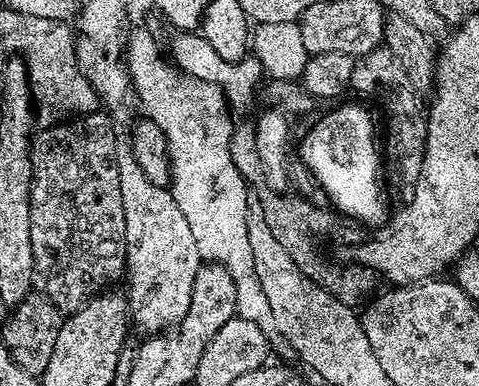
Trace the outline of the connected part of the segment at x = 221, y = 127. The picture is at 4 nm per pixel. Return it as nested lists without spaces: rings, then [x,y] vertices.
[[[144,26],[130,31],[125,45],[125,67],[133,80],[133,91],[136,92],[139,108],[142,113],[159,126],[165,136],[165,144],[169,147],[169,166],[171,169],[171,191],[179,210],[183,210],[183,218],[187,218],[187,226],[191,226],[191,234],[195,238],[195,246],[199,246],[202,261],[225,265],[227,274],[235,282],[236,315],[247,322],[255,322],[265,333],[275,329],[270,303],[263,294],[259,278],[256,277],[255,264],[252,261],[251,243],[247,230],[248,194],[250,189],[240,176],[239,170],[231,160],[231,136],[235,125],[234,118],[229,117],[230,105],[219,86],[211,82],[203,82],[199,78],[191,78],[178,70],[168,59],[161,57],[161,48],[157,45],[156,35]]]

